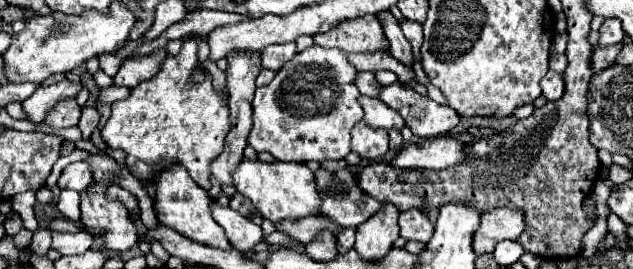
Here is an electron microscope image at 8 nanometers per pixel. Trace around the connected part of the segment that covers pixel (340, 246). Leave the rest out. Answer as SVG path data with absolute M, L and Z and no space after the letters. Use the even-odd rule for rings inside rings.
M345 228L337 234L337 250L339 252L351 250L353 244L355 244L355 228Z

